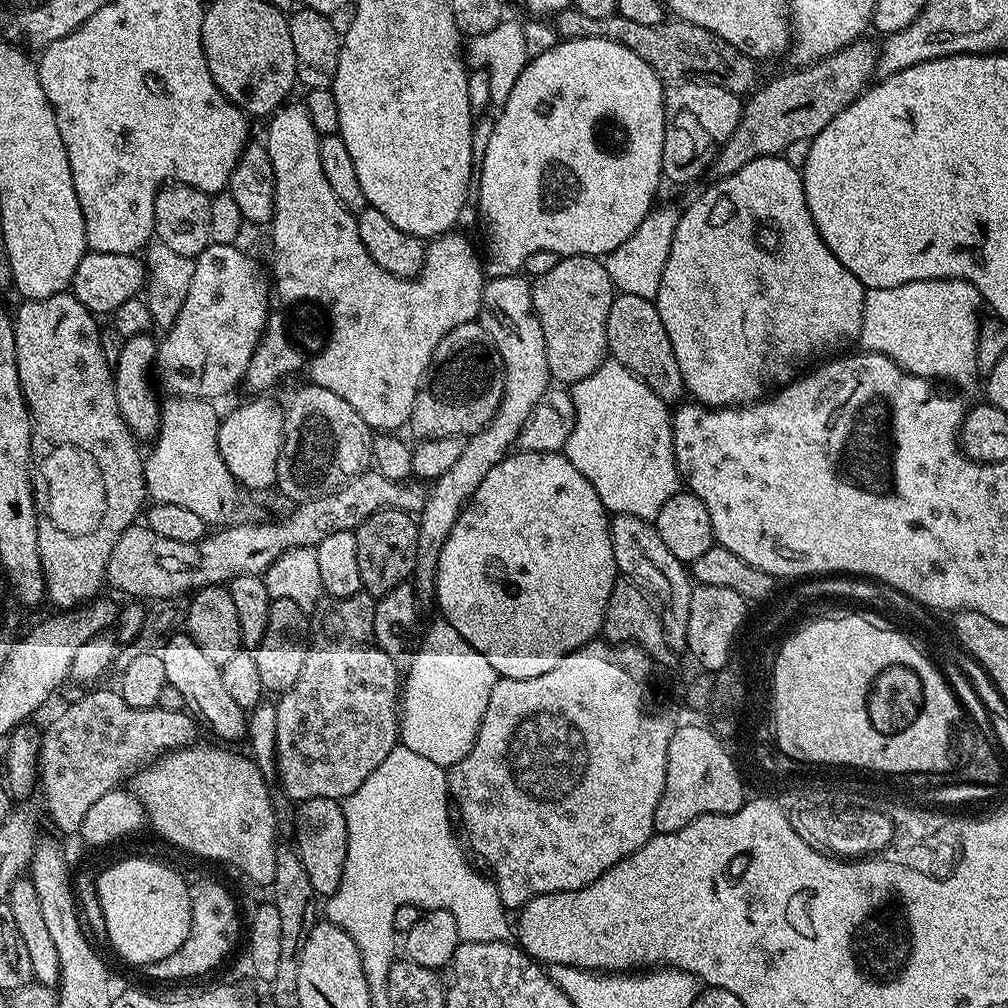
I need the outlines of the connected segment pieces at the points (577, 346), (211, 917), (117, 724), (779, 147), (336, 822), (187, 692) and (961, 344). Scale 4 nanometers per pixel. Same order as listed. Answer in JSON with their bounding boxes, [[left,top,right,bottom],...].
[[531,256,614,386],[146,880,242,980],[38,688,198,834],[711,39,880,178],[294,798,348,897],[159,634,246,741],[859,280,982,388]]

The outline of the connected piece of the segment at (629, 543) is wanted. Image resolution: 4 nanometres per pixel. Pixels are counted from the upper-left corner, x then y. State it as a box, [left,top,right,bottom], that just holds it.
[608,514,694,649]

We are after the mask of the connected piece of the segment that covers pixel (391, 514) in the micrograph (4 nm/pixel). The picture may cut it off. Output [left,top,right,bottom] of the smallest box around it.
[355,510,418,598]

